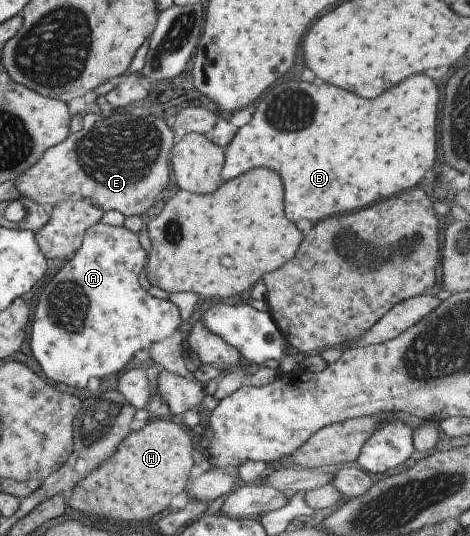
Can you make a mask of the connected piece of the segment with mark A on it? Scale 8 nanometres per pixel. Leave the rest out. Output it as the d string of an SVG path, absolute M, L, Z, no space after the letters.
M100 221L85 230L77 251L74 251L65 265L45 283L45 287L43 287L39 299L37 299L39 303L35 305L35 311L33 311L31 331L29 331L29 349L47 379L51 379L51 381L55 381L55 383L63 383L63 385L67 385L67 387L77 387L77 389L81 389L81 387L85 387L87 379L91 379L91 377L105 377L105 375L111 375L111 373L121 371L123 365L133 357L135 351L149 348L151 344L169 337L177 329L182 323L177 307L165 298L160 299L151 296L147 290L143 290L141 285L139 285L137 279L139 279L139 273L141 273L143 265L145 265L145 252L137 240L137 233L131 232L124 226L108 226Z

